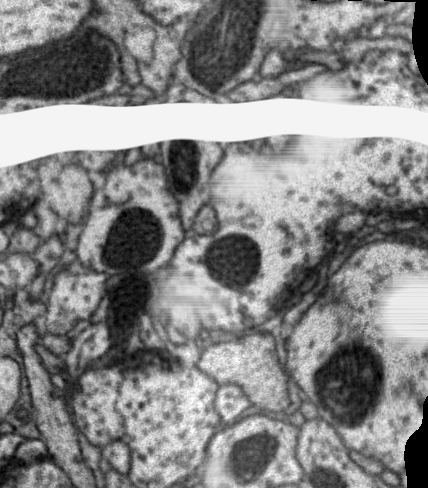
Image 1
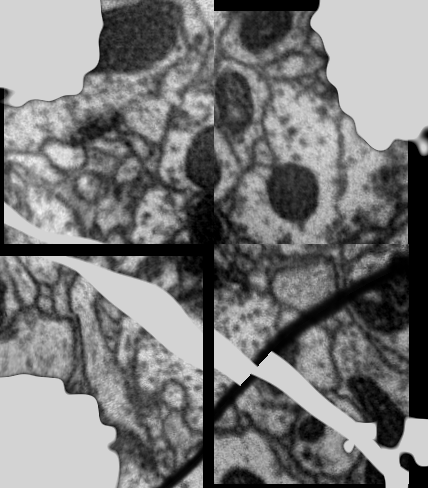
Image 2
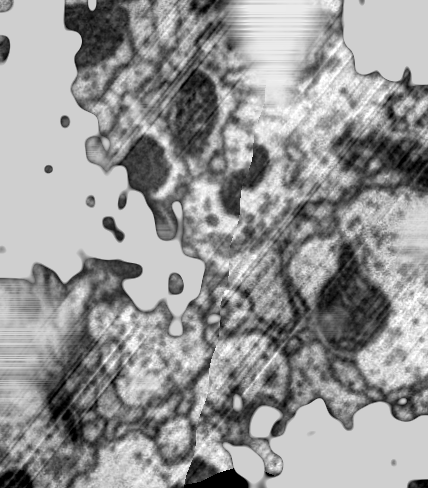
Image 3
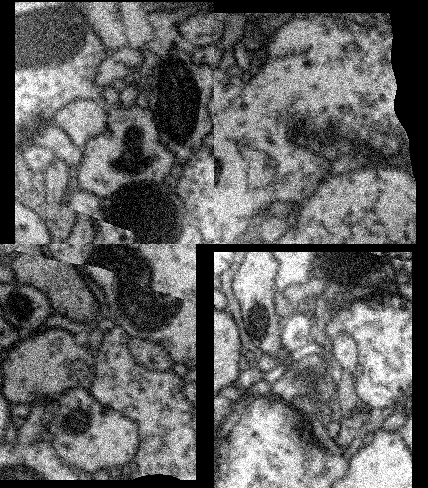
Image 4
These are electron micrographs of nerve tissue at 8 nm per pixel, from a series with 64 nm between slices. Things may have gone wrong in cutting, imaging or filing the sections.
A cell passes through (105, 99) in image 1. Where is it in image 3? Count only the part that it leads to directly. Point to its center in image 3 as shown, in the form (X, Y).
(132, 77)

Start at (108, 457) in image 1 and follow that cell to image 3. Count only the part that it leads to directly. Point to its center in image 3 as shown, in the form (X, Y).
(111, 353)

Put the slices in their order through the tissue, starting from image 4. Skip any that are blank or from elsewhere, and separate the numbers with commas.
4, 3, 2, 1

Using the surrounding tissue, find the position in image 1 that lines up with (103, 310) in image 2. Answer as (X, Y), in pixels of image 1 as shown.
(48, 353)

